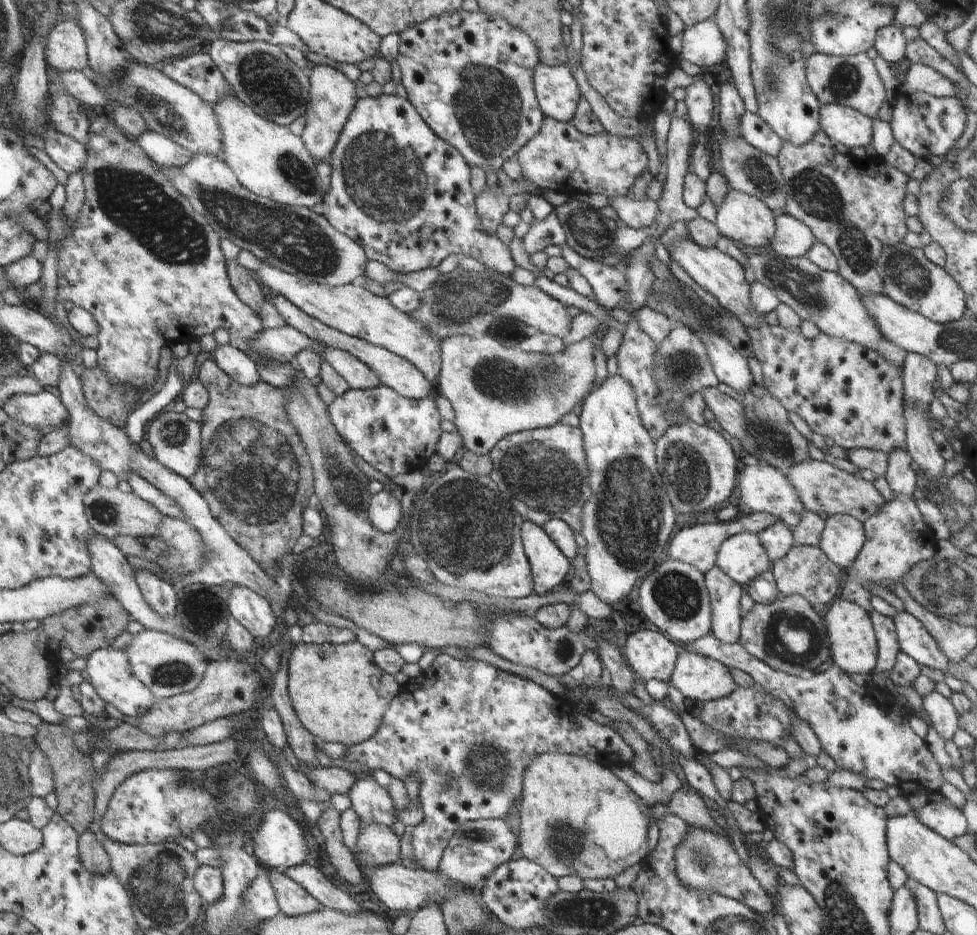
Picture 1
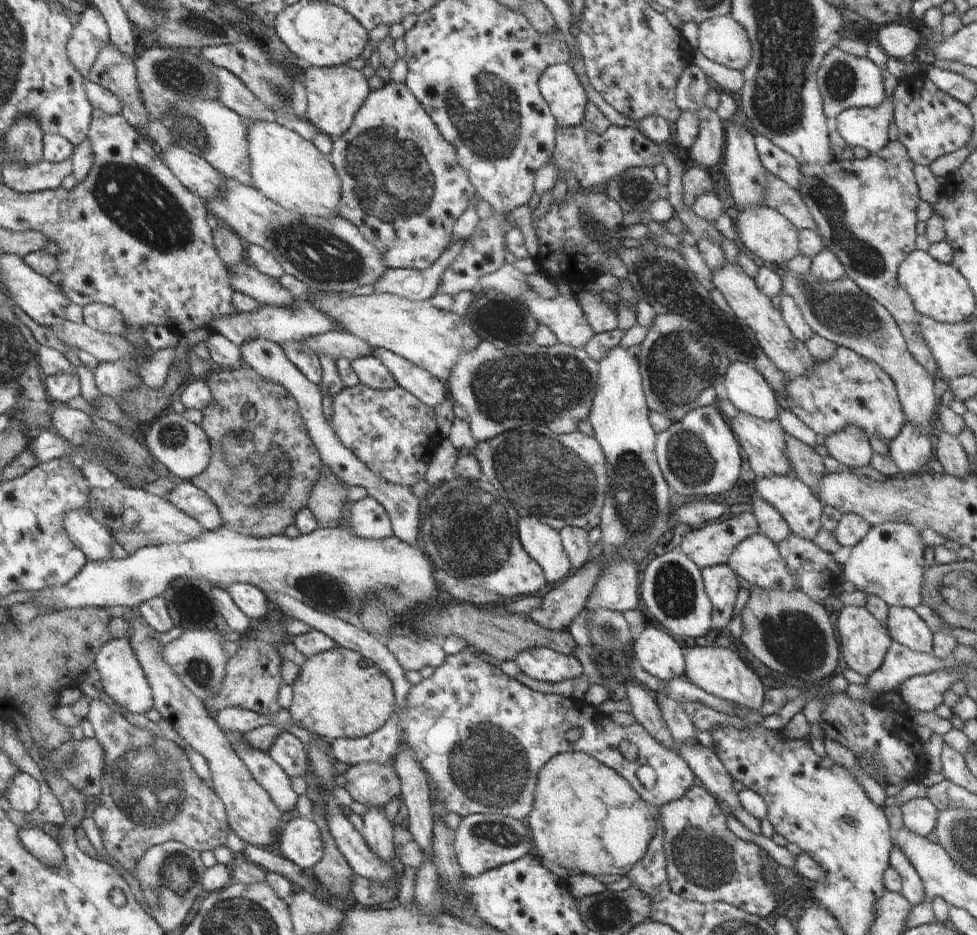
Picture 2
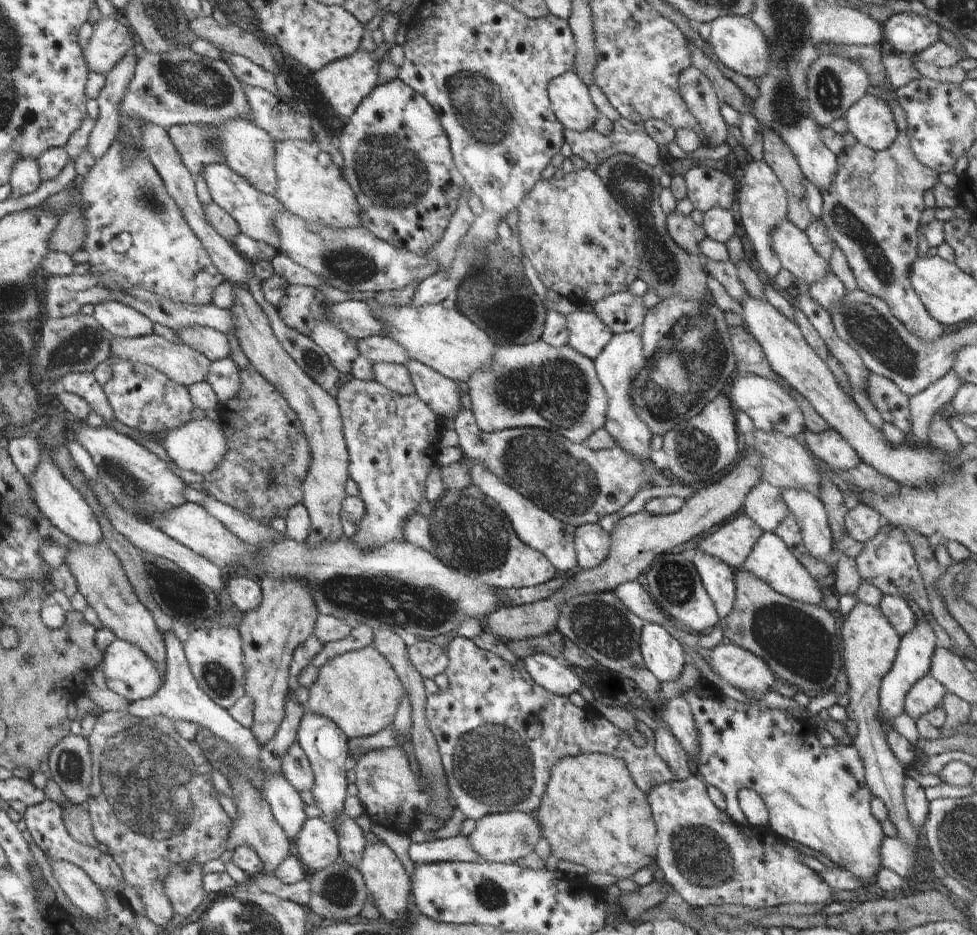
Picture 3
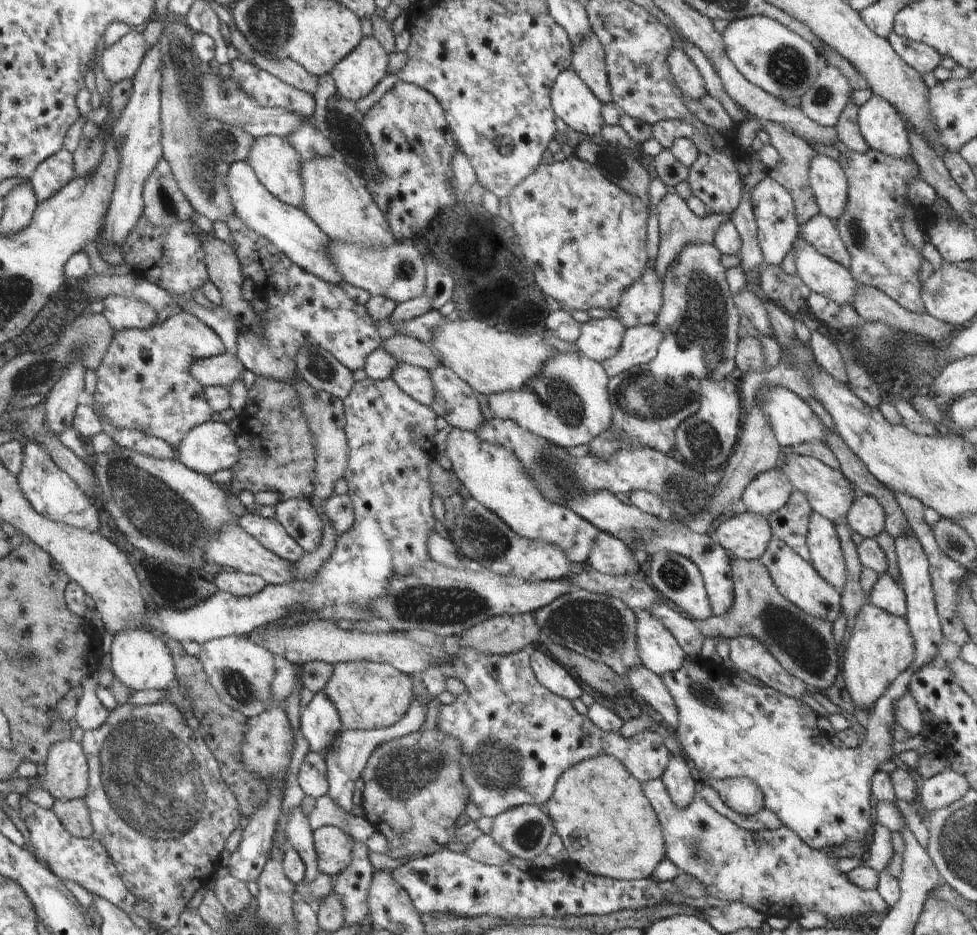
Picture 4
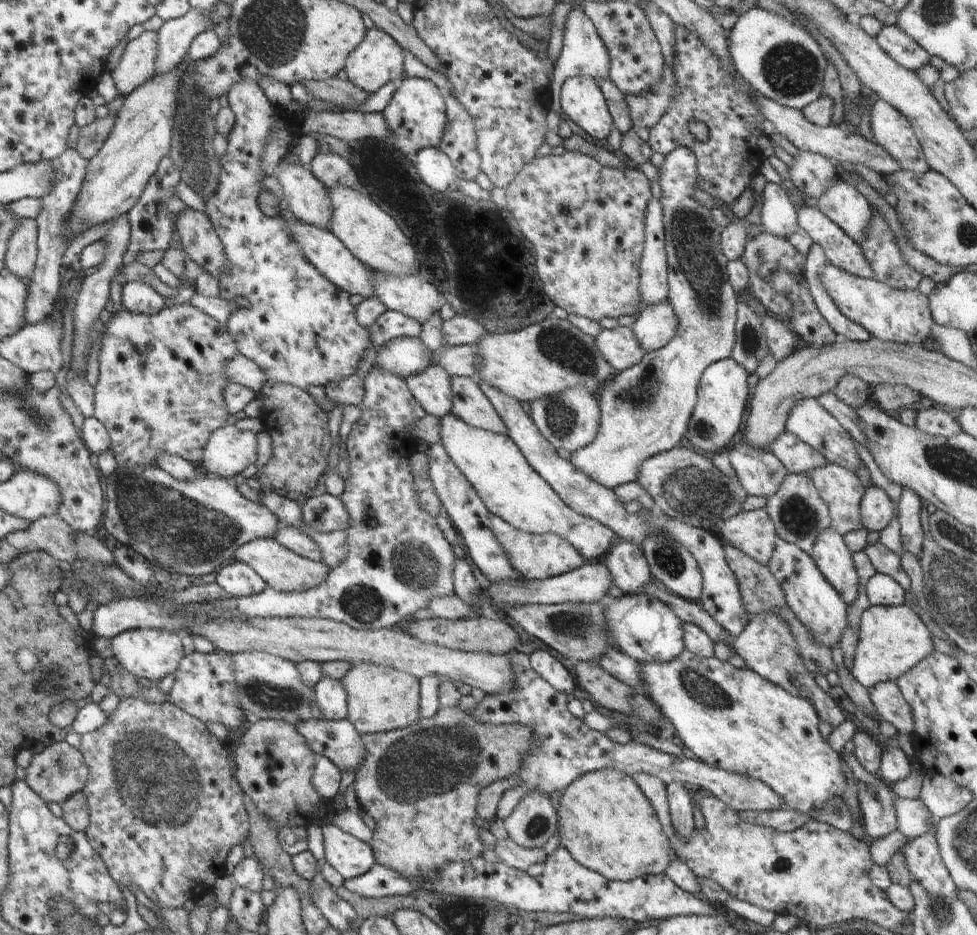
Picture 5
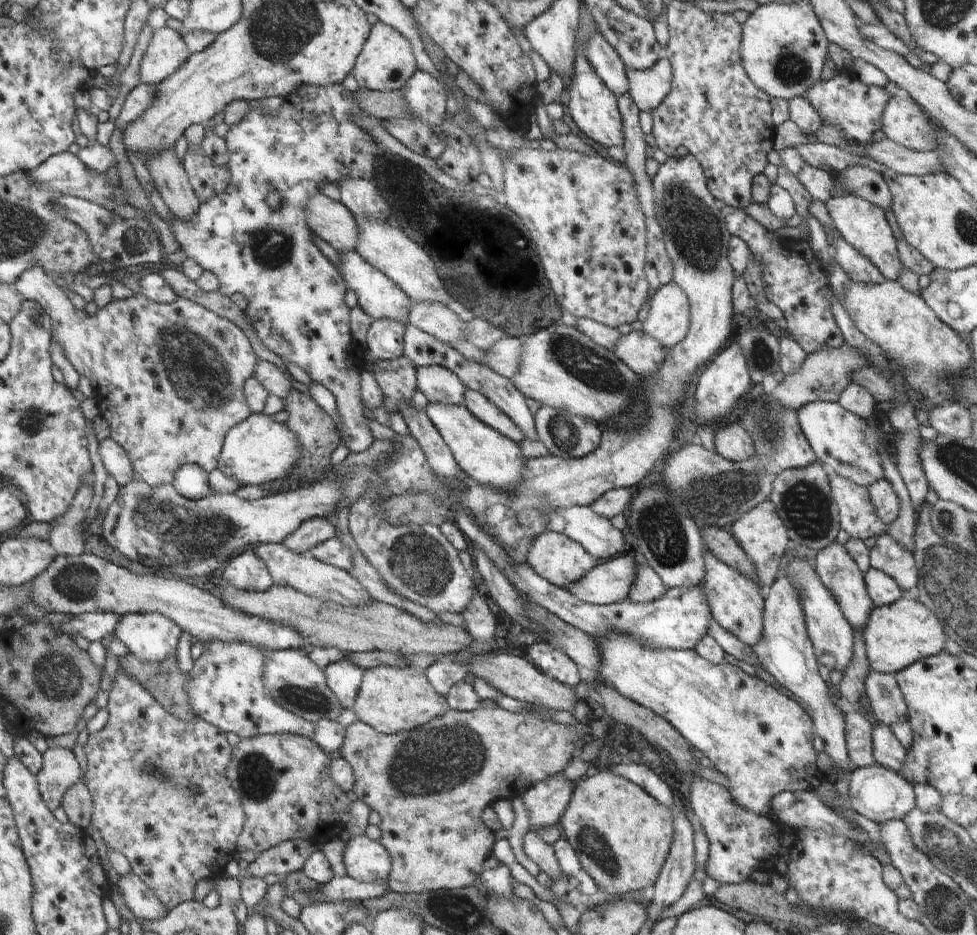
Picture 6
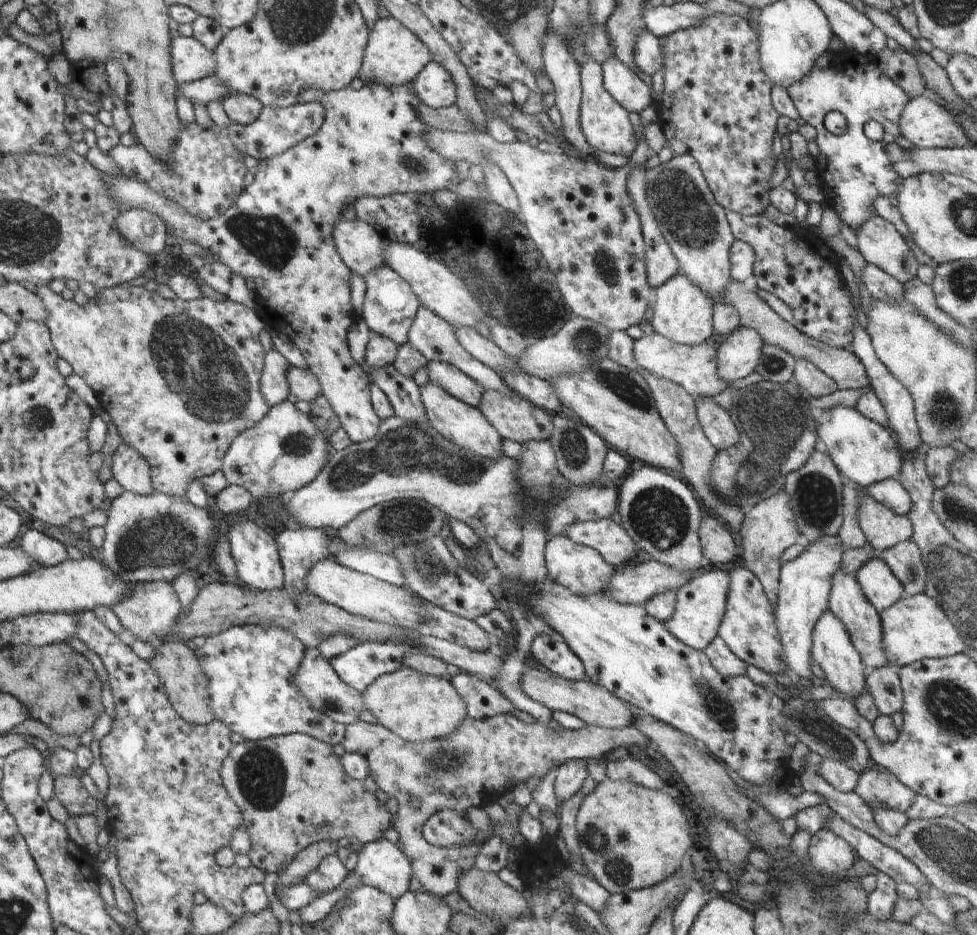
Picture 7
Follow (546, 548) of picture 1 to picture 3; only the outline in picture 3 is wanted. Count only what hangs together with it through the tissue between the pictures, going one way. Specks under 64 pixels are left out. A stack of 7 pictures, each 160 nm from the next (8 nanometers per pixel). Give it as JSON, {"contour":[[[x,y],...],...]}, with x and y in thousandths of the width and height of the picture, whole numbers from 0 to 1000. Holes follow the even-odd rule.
{"contour":[[[473,487],[469,493],[474,496],[480,509],[480,518],[489,521],[499,533],[508,536],[517,548],[519,555],[524,559],[530,575],[541,585],[554,590],[567,604],[571,612],[583,612],[591,604],[589,591],[589,569],[592,564],[579,560],[565,552],[561,547],[547,539],[546,535],[532,528],[515,516],[503,503],[491,493],[481,491]]]}

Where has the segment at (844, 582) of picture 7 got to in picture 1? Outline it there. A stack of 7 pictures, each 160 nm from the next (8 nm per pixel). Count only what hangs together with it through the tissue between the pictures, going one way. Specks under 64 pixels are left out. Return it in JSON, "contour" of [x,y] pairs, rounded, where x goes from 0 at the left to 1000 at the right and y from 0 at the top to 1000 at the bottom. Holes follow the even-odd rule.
{"contour":[[[776,495],[775,498],[764,497],[755,508],[758,537],[765,548],[770,544],[773,549],[788,549],[809,566],[814,566],[820,559],[827,545],[813,519],[794,499],[784,495]]]}

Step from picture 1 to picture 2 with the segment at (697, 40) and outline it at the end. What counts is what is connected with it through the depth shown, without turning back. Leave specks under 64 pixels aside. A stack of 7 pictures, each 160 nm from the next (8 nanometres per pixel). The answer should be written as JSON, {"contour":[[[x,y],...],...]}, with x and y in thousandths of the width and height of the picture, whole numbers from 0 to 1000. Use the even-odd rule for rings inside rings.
{"contour":[[[739,16],[723,20],[715,26],[714,49],[710,55],[716,55],[727,64],[741,70],[743,73],[760,77],[769,61],[769,47],[766,43],[763,30],[750,20],[750,17]]]}

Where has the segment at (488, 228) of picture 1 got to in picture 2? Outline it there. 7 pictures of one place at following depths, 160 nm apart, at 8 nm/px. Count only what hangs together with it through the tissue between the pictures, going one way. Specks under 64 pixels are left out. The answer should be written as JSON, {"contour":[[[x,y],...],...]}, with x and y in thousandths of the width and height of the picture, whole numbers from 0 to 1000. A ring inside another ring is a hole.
{"contour":[[[475,258],[461,262],[437,288],[397,287],[383,304],[387,314],[399,313],[421,322],[436,322],[445,317],[453,291],[464,281]]]}

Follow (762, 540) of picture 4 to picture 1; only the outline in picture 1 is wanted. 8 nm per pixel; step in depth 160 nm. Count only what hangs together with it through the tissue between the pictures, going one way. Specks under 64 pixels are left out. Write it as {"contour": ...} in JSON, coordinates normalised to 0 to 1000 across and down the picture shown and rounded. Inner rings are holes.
{"contour":[[[765,548],[763,551],[746,557],[700,564],[689,570],[683,584],[682,591],[686,598],[705,603],[706,605],[713,607],[719,614],[722,614],[733,604],[735,587],[742,578],[745,578],[749,572],[754,572],[758,569],[775,571],[775,569],[785,566],[794,557],[796,557],[795,553],[788,549]]]}

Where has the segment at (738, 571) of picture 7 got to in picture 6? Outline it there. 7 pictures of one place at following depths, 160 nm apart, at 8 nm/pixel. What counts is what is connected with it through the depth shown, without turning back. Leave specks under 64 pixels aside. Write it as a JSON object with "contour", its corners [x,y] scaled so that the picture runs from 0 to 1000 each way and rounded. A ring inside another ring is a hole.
{"contour":[[[720,573],[718,575],[722,590],[722,618],[720,620],[719,631],[723,644],[726,646],[730,662],[741,674],[747,675],[747,678],[750,678],[757,687],[760,687],[767,692],[772,692],[781,679],[783,631],[779,626],[768,620],[768,617],[762,616],[758,612],[737,601],[724,588]]]}

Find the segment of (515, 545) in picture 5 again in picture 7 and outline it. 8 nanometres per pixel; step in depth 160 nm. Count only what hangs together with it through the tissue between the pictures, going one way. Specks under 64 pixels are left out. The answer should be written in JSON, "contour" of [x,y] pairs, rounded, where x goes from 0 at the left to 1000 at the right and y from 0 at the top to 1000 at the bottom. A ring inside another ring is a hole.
{"contour":[[[579,573],[563,575],[558,582],[557,595],[562,619],[581,629],[590,637],[617,635],[624,616],[628,614],[628,606],[621,603],[610,588],[591,582]]]}

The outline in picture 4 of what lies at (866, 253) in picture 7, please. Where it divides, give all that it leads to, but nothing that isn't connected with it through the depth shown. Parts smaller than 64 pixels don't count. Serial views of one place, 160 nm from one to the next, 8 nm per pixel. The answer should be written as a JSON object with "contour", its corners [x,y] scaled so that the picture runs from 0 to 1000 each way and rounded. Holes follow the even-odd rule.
{"contour":[[[838,165],[828,178],[828,194],[838,229],[857,236],[868,214],[868,194],[862,179],[852,169]]]}

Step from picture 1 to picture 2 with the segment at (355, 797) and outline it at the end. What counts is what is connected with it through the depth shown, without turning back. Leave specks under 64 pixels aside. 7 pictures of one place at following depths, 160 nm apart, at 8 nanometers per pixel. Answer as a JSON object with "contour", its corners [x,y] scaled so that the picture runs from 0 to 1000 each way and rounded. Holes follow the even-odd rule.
{"contour":[[[377,863],[371,873],[373,884],[369,893],[374,903],[389,920],[399,923],[404,916],[404,904],[401,898],[402,883],[397,879],[391,863]]]}

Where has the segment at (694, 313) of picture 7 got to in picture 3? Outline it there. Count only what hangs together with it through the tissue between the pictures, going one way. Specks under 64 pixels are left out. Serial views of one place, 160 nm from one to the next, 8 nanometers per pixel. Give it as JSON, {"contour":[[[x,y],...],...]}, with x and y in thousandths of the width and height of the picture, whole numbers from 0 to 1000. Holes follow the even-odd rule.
{"contour":[[[645,354],[631,356],[612,380],[612,383],[608,385],[612,404],[615,406],[622,425],[617,458],[628,467],[633,478],[655,492],[665,491],[665,483],[672,478],[672,473],[667,468],[662,453],[651,443],[644,421],[645,406],[649,406],[649,402],[660,390],[661,384],[654,354]]]}

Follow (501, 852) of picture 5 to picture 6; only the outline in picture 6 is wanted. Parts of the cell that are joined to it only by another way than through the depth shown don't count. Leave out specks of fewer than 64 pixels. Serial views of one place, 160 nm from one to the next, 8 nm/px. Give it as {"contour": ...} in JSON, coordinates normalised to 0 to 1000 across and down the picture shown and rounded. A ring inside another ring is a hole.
{"contour":[[[545,887],[535,894],[535,907],[537,916],[549,922],[553,930],[559,933],[566,942],[576,937],[565,904],[557,901]]]}

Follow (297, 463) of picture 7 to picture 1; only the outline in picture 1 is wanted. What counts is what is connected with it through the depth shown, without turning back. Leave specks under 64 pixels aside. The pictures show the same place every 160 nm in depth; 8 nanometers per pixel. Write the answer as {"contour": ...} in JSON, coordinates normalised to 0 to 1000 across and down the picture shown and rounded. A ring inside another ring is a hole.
{"contour":[[[180,440],[160,444],[149,456],[149,468],[156,477],[158,489],[170,501],[193,512],[206,499],[208,479],[206,476],[206,453],[197,450],[189,442]]]}

